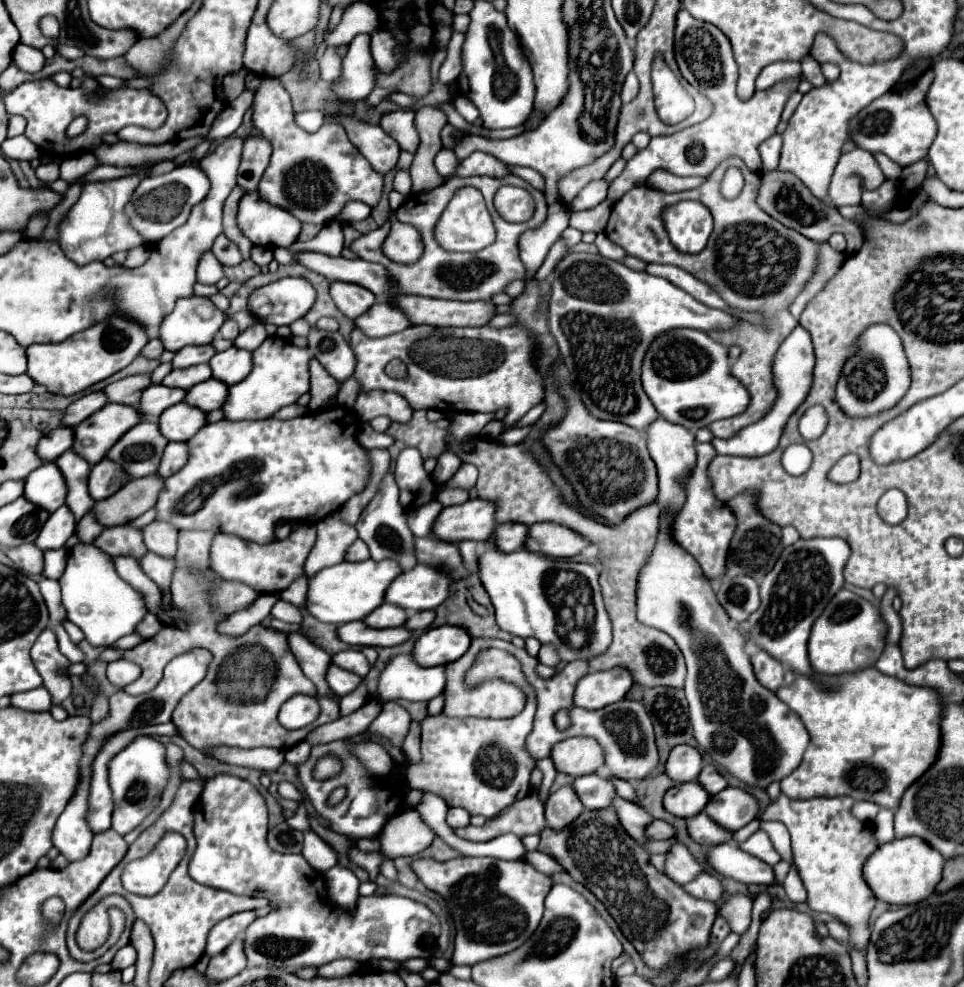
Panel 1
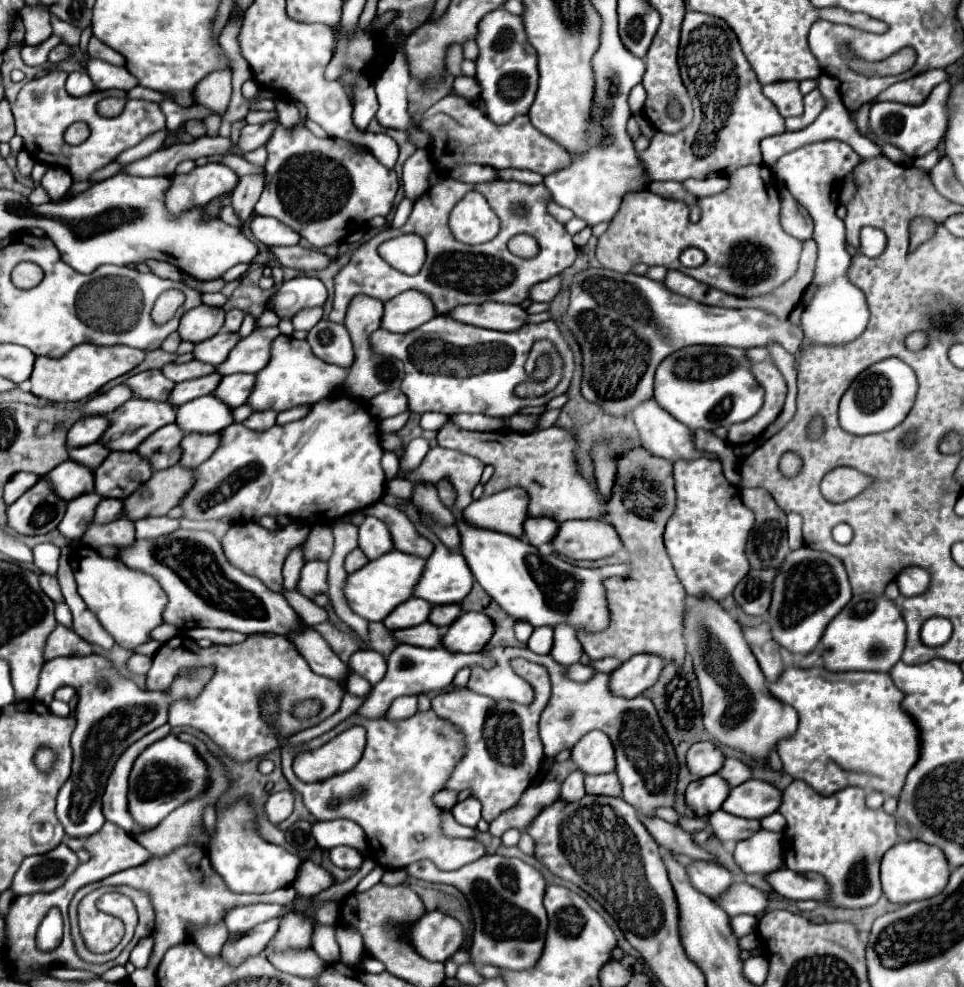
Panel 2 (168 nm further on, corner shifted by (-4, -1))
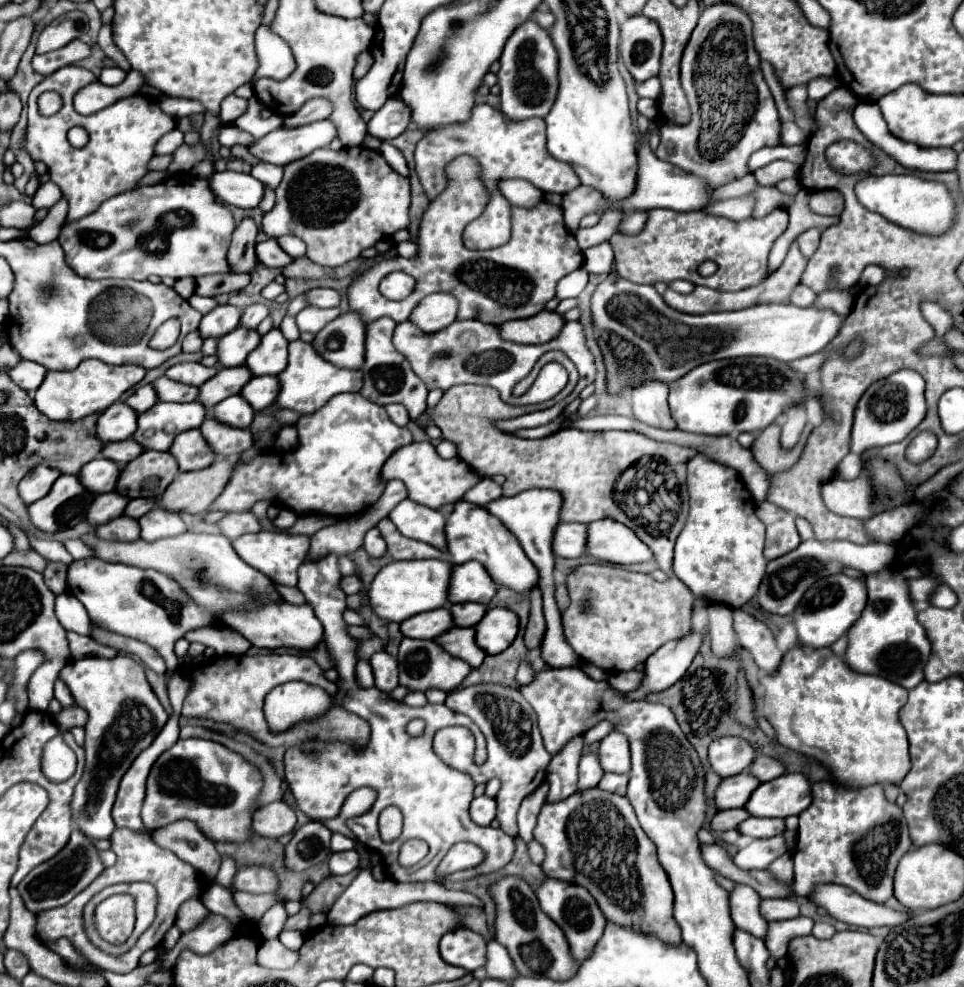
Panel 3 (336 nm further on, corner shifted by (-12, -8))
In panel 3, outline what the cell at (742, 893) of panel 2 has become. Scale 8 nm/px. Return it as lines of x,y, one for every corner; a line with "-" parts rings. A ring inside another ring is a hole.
762,899
760,913
768,921
792,919
798,915
798,903
792,899

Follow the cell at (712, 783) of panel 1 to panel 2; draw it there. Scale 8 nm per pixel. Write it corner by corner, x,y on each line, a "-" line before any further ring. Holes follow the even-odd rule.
728,758
724,762
720,774
728,780
730,786
738,786
738,784
746,782
748,778
752,778
752,766
748,766
746,762
742,762
738,758

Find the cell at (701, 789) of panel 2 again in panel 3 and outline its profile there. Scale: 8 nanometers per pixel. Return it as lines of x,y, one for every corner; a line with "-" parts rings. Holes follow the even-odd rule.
748,773
726,777
722,779
722,783
714,793
714,805
718,811
744,807
756,787
758,787
758,781

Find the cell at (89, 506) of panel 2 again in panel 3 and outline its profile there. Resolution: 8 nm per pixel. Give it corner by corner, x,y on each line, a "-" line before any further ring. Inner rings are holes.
114,491
98,495
92,501
92,505
88,507
86,523
90,523
92,527
98,527
100,523
108,523
108,521
120,517
126,505
128,505
128,499
124,499
122,495
118,495

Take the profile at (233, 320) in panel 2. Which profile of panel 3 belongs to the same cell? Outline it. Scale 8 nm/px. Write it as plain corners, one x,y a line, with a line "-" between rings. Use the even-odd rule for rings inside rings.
252,305
248,309
244,309
242,317
240,317
240,325
248,327
248,329
256,329
258,323
268,315
268,307
266,305

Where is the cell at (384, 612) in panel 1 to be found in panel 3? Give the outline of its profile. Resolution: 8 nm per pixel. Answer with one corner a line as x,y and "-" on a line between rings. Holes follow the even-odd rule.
446,607
412,615
410,619
400,623
402,635
412,639
432,639
448,631
450,627
452,627
452,615
450,615
450,609

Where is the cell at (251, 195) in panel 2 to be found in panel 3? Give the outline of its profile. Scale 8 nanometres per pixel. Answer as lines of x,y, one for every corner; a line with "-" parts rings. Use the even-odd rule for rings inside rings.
244,217
232,235
228,261
234,273
248,273
256,263
256,235
258,225
252,217

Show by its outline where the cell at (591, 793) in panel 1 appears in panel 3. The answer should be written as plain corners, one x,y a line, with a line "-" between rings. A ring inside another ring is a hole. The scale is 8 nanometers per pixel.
604,773
602,781
598,783
598,787
602,791
612,791
616,795
626,795
626,785
628,785
628,775
616,775
616,773

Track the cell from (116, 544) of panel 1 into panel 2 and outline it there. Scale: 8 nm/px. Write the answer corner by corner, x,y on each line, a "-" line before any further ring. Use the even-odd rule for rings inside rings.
126,516
110,522
110,524
92,524
88,532
82,536
82,542
90,548
100,546
128,546
134,538
134,522

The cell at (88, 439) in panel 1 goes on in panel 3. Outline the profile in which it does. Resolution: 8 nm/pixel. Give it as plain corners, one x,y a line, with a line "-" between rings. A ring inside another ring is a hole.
192,401
192,403
156,403
156,407
144,411
138,417
138,429
132,435
136,443
144,449
154,451
168,451
172,439
188,429
200,427
206,419
206,409

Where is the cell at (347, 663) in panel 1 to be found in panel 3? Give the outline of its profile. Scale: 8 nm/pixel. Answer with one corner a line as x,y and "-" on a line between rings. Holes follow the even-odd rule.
378,651
370,657
370,665
374,671
376,687
380,691
388,693
398,685
398,665
392,655
388,655
386,651

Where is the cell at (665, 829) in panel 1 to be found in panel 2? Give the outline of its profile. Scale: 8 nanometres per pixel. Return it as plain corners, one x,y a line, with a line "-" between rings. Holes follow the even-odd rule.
694,816
694,818
682,818
678,826
694,834
694,832
698,832
698,830
704,830
704,828
708,826
708,816

